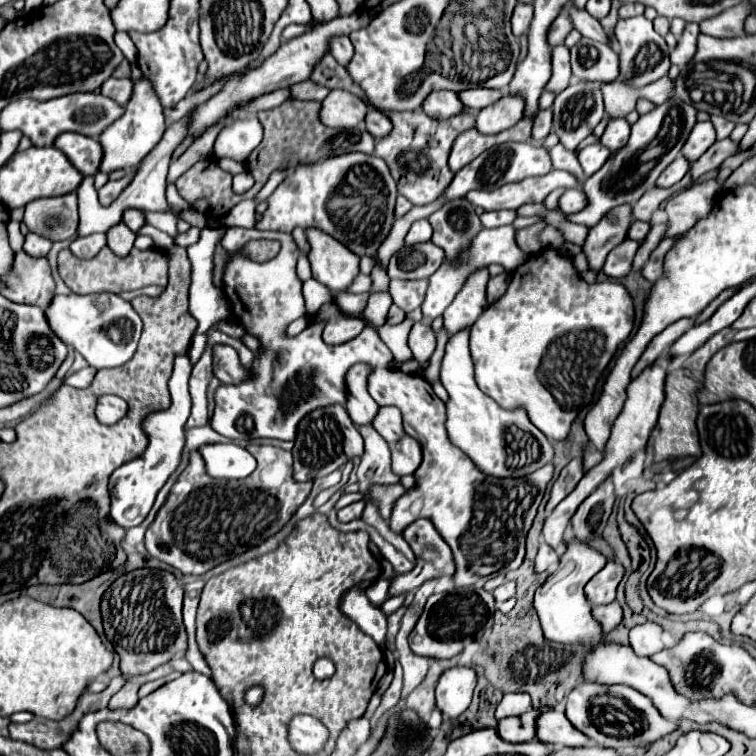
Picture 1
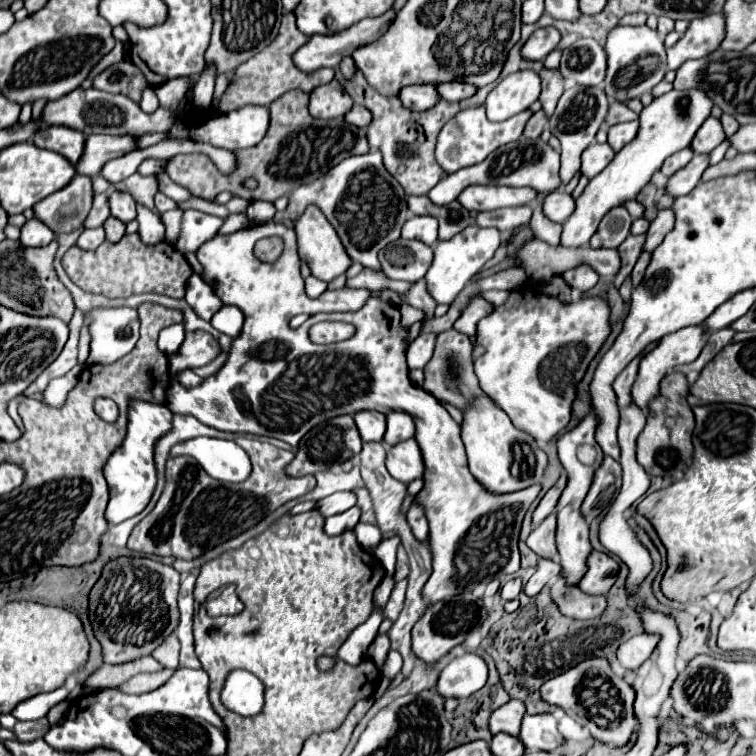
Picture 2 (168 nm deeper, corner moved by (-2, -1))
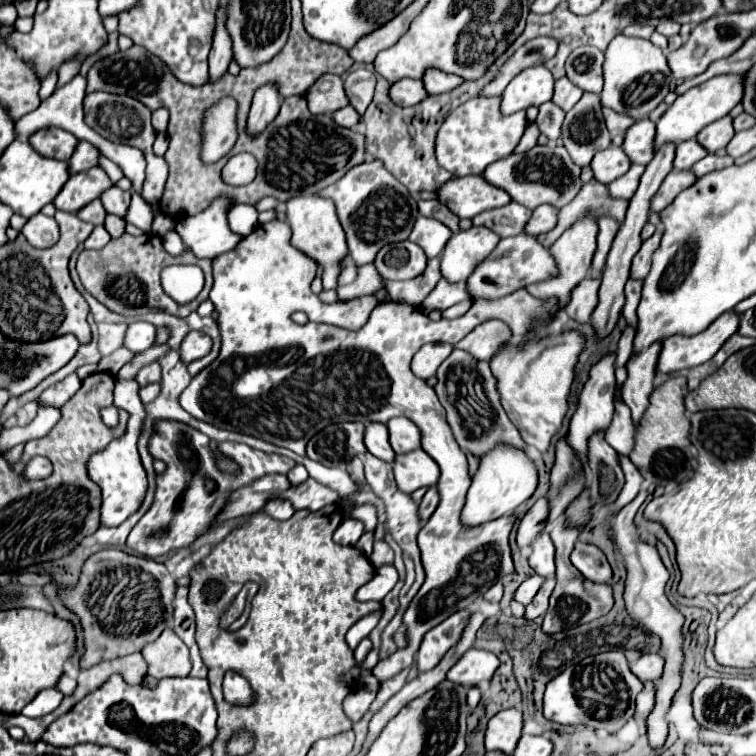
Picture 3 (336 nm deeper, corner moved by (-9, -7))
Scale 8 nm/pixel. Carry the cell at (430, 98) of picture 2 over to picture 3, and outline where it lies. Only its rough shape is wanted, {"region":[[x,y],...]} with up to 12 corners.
{"region":[[412,78],[394,82],[388,96],[398,106],[414,106],[428,94]]}

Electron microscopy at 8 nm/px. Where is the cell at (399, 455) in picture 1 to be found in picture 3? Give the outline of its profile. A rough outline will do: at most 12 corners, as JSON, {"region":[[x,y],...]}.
{"region":[[422,448],[396,456],[398,490],[412,494],[438,482]]}

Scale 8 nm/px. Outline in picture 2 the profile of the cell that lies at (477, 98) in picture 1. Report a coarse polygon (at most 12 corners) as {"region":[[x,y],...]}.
{"region":[[465,82],[437,84],[443,100],[461,102],[477,88]]}

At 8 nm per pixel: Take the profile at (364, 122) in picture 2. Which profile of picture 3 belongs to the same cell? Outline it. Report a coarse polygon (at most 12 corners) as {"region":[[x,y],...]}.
{"region":[[352,106],[336,110],[332,118],[338,126],[352,128],[360,116]]}

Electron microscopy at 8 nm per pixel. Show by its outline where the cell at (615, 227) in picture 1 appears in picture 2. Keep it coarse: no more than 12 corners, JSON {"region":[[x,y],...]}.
{"region":[[579,264],[563,278],[573,290],[587,292],[599,280],[589,264]]}

